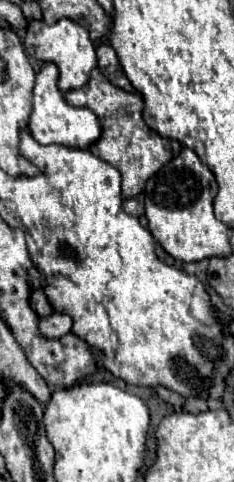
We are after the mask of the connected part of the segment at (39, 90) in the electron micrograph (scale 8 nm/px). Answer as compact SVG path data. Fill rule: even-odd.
M45 62L35 74L33 86L33 110L29 116L29 132L39 144L63 144L71 148L89 148L101 134L97 116L89 108L75 108L65 102L61 90L57 88L59 70L53 62Z

